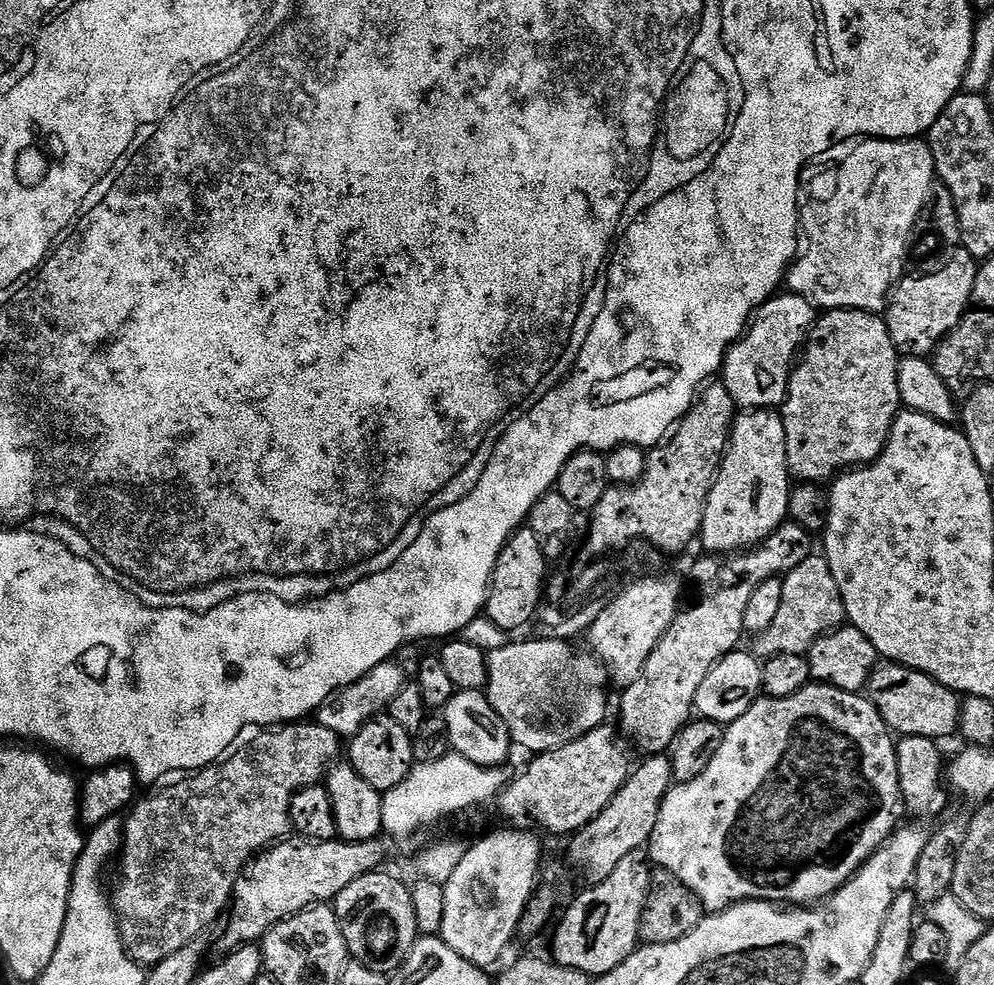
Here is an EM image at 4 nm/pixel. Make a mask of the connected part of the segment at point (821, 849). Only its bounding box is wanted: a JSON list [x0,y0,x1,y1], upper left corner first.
[646,683,902,913]

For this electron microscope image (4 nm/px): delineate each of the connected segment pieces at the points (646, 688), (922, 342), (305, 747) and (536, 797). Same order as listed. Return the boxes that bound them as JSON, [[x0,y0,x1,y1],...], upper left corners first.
[[619,522,814,754],[886,250,978,357],[110,722,342,966],[498,728,630,838]]

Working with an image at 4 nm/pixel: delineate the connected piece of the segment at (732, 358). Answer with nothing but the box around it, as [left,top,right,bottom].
[722,291,817,410]

